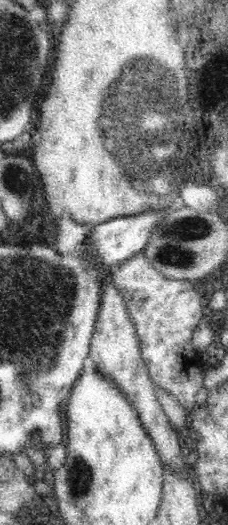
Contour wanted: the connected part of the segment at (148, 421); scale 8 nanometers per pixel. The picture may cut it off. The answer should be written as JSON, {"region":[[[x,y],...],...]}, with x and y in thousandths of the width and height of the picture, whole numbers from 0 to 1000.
{"region":[[[491,520],[456,528],[447,581],[434,585],[434,600],[417,611],[386,686],[386,693],[417,699],[443,718],[491,726],[491,733],[561,758],[570,773],[614,796],[618,810],[649,823],[649,832],[667,834],[684,863],[702,869],[715,886],[732,893],[741,886],[781,893],[798,882],[798,851],[781,844],[781,829],[763,825],[759,810],[737,806],[737,796],[675,752],[693,739],[680,730],[667,730],[667,720],[649,714],[645,699],[618,682],[596,627],[583,627],[579,610],[561,604],[544,568],[491,535]]]}

